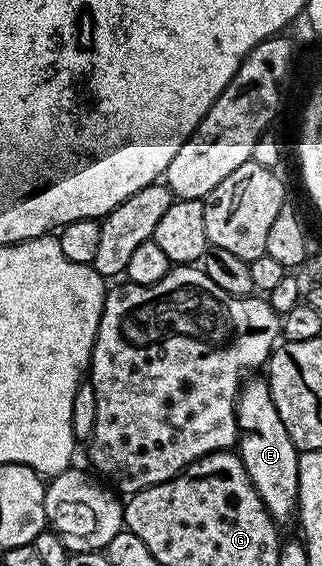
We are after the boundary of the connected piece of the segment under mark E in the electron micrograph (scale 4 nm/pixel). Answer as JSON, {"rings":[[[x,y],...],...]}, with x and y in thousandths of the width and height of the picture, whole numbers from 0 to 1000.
{"rings":[[[826,670],[773,671],[745,684],[730,716],[730,742],[742,749],[736,804],[829,906],[851,912],[857,920],[879,922],[888,912],[913,913],[922,905],[935,800],[910,788],[910,774],[898,774],[898,760],[885,760],[873,731],[860,731],[860,717],[842,707],[842,686]]]}

